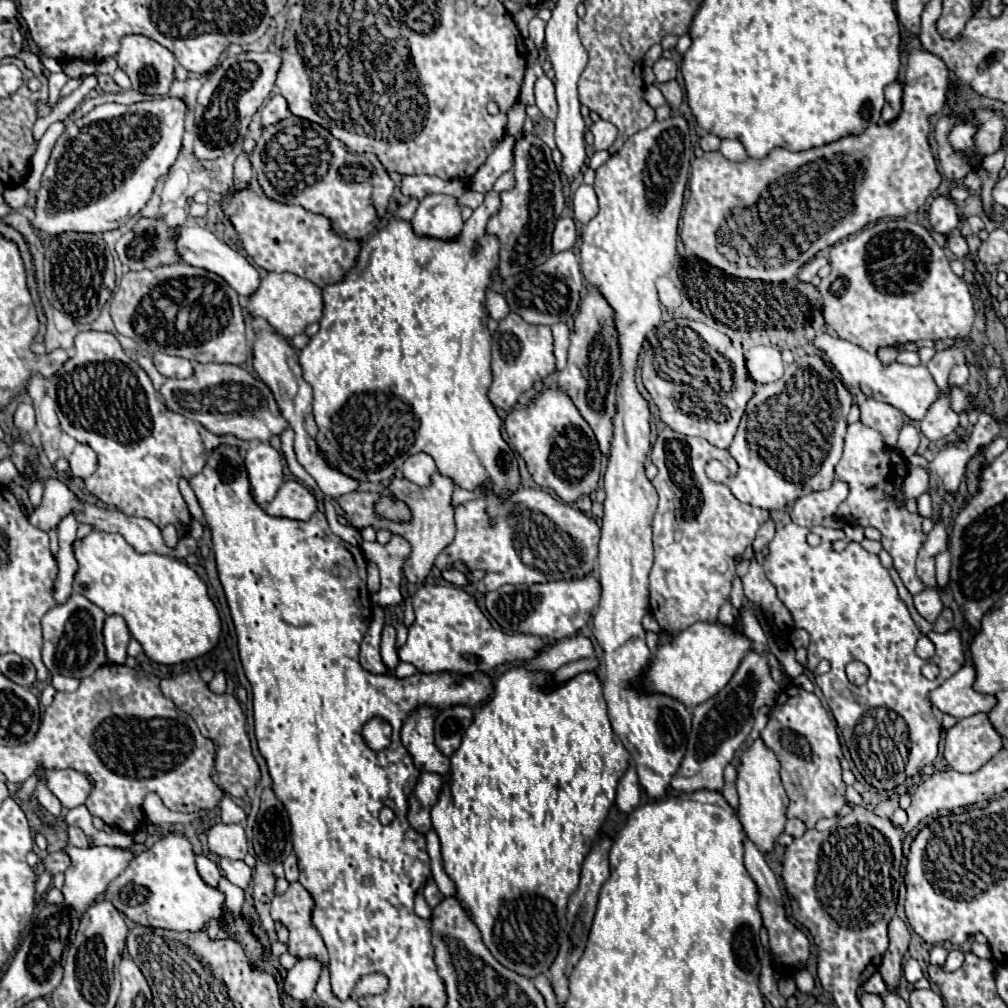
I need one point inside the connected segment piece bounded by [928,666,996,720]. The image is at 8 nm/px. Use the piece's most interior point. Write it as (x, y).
(955, 696)

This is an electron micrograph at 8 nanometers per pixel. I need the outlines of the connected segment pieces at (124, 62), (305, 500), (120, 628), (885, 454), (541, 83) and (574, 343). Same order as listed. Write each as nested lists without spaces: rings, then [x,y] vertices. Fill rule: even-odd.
[[[138,34],[124,36],[120,52],[116,54],[116,62],[132,80],[132,88],[136,92],[142,92],[148,96],[166,96],[168,94],[170,84],[174,80],[174,64],[176,64],[176,60],[168,48],[160,46],[158,42],[154,42],[146,36],[138,36]]]
[[[286,480],[276,498],[266,504],[266,512],[292,520],[308,520],[316,512],[316,504],[318,500],[306,484],[298,480]]]
[[[108,616],[104,624],[104,644],[106,656],[112,664],[124,664],[126,648],[130,642],[130,632],[122,616]]]
[[[862,422],[848,424],[846,438],[844,438],[844,452],[838,466],[834,468],[834,480],[840,478],[840,482],[846,482],[850,486],[850,494],[838,510],[838,518],[842,516],[844,520],[852,520],[854,524],[860,524],[862,528],[874,526],[882,532],[884,550],[892,556],[894,568],[902,584],[914,596],[926,588],[916,576],[916,568],[914,568],[916,554],[922,542],[926,540],[926,534],[922,532],[922,516],[910,514],[902,506],[902,500],[904,500],[902,488],[904,488],[906,474],[908,474],[906,458],[900,452],[888,448],[880,432],[864,426]],[[896,462],[900,462],[900,468],[896,466]],[[894,478],[902,478],[902,486]]]
[[[540,76],[534,84],[534,96],[536,96],[536,106],[540,112],[548,118],[554,120],[558,106],[556,106],[556,96],[554,96],[554,84],[548,76]]]
[[[592,290],[580,302],[578,314],[574,318],[574,330],[570,334],[570,350],[568,350],[568,364],[558,376],[558,388],[570,394],[570,400],[582,414],[582,418],[590,424],[600,444],[604,456],[610,454],[610,440],[612,440],[612,416],[616,412],[616,386],[620,382],[622,364],[620,364],[620,346],[618,334],[614,328],[614,314],[608,302]]]

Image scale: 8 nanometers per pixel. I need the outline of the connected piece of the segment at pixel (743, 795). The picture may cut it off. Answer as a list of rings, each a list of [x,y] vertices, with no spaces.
[[[756,738],[748,748],[738,752],[738,766],[736,766],[736,790],[740,794],[740,808],[738,818],[742,822],[742,828],[746,836],[762,850],[770,852],[774,848],[774,842],[784,832],[786,824],[786,808],[788,808],[788,796],[780,782],[780,762],[776,754],[762,742],[762,738]]]

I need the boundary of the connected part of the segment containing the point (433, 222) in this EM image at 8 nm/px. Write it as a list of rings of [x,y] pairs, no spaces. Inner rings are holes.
[[[436,196],[432,200],[432,212],[420,212],[420,228],[414,228],[416,234],[450,240],[456,238],[462,230],[460,206],[454,196]]]

